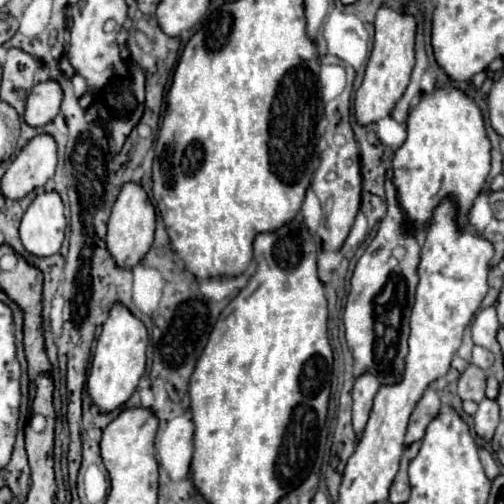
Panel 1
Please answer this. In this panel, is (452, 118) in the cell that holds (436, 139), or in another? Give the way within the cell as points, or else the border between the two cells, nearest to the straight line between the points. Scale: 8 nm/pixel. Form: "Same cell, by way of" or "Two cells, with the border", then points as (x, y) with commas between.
Same cell, by way of (447, 132)

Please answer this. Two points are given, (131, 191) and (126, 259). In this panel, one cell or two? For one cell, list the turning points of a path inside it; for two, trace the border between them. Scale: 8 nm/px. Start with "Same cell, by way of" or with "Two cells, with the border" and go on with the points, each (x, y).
Same cell, by way of (137, 210), (136, 250)

